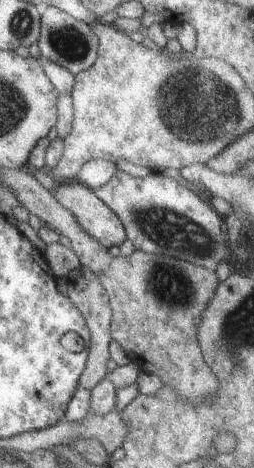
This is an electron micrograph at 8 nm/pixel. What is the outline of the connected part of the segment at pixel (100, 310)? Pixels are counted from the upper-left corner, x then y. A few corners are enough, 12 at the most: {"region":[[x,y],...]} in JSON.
{"region":[[80,267],[62,279],[90,331],[78,385],[92,390],[108,374],[109,296]]}

